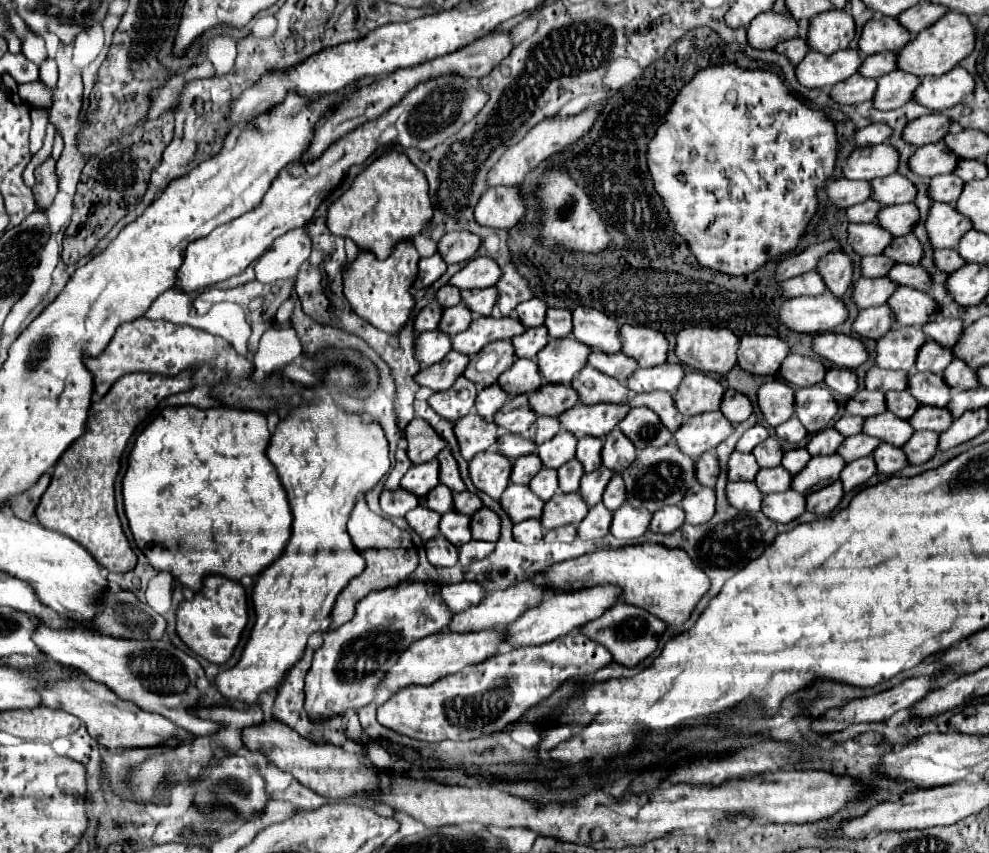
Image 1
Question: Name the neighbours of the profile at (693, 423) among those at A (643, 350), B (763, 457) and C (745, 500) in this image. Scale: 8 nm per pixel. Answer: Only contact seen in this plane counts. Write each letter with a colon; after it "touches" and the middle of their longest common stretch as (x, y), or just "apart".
A: apart
B: apart
C: apart

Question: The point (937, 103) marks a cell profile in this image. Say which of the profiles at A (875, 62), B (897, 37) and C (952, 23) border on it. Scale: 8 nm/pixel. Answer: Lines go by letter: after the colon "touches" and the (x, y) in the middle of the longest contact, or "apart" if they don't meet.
A: apart
B: apart
C: touches (940, 74)

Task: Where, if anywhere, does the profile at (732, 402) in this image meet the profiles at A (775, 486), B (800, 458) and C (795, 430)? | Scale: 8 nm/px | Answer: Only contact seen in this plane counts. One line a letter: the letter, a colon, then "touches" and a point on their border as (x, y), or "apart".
A: apart
B: apart
C: apart

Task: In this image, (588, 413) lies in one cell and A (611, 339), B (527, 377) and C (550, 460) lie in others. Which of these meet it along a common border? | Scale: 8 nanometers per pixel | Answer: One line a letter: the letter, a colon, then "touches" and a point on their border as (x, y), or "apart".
A: apart
B: apart
C: touches (569, 432)

